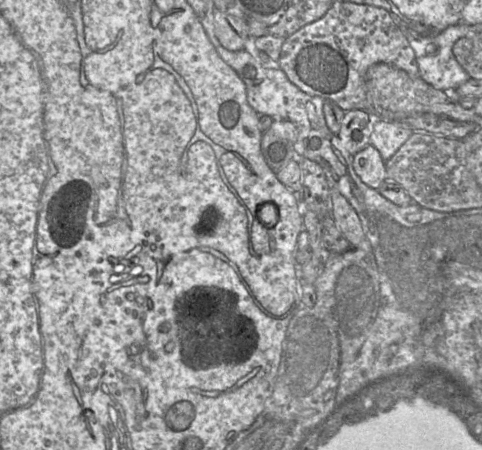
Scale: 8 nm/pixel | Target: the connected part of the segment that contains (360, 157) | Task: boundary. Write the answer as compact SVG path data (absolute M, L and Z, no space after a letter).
M371 144L353 155L353 167L361 180L371 188L378 189L387 180L386 161Z

